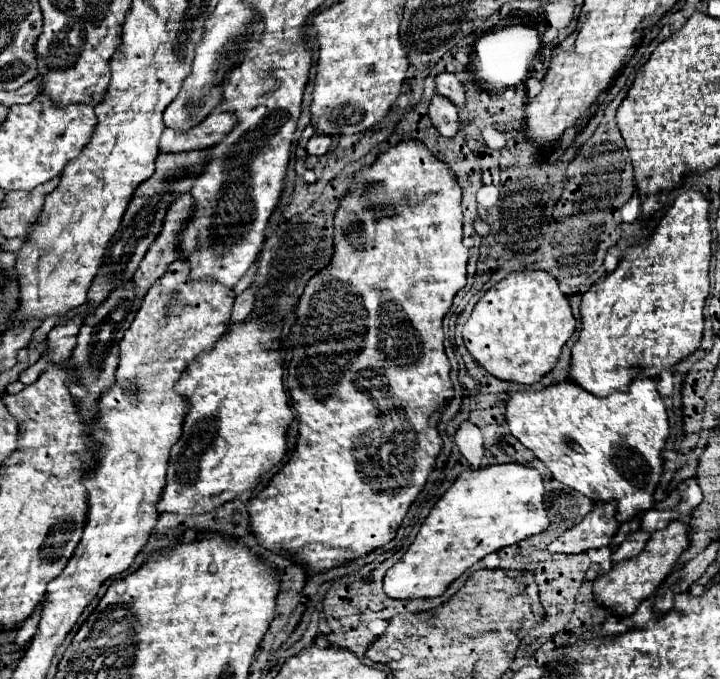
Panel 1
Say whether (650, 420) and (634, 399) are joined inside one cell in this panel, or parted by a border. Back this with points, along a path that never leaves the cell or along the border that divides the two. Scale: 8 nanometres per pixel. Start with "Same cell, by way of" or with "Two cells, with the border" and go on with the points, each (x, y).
Same cell, by way of (648, 420)

